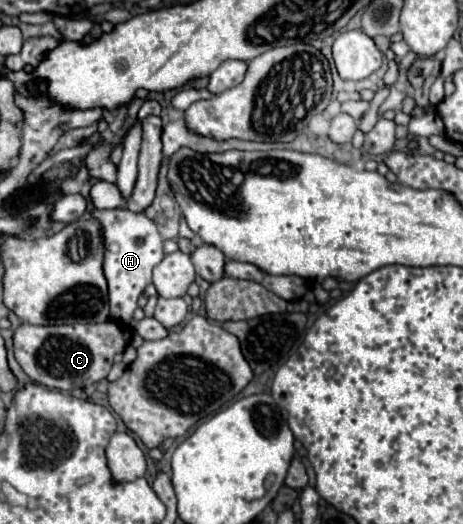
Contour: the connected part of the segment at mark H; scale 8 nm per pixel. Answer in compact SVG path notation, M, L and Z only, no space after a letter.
M93 210L93 216L103 224L105 234L105 278L109 282L109 304L111 318L129 324L137 308L137 298L143 294L145 286L151 284L151 272L161 262L163 238L153 220L145 214L133 214L131 210Z

